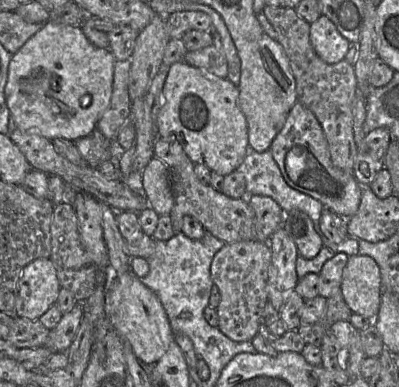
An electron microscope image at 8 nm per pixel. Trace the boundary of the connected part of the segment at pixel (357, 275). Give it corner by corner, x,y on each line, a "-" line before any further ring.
369,256
348,257
340,290
352,313
374,319
381,302
380,267

